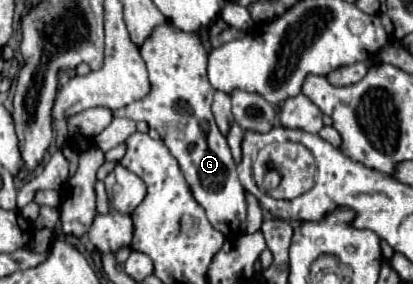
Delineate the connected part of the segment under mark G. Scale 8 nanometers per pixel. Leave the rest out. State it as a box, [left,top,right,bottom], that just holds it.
[113,22,247,236]

